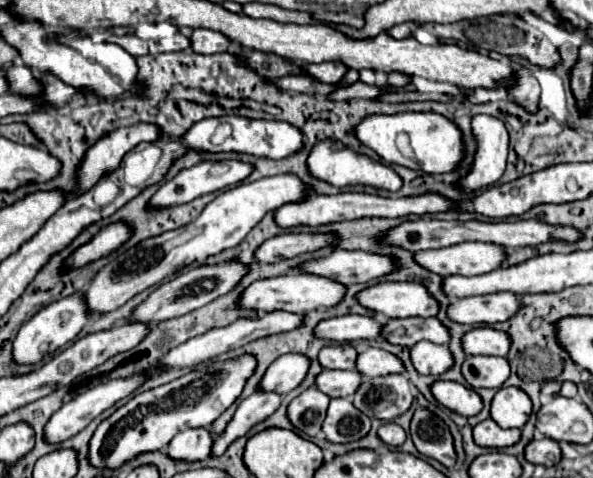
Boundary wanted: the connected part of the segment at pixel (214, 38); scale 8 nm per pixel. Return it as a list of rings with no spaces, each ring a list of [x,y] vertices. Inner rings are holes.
[[[205,28],[193,30],[189,42],[191,42],[189,50],[197,54],[219,54],[219,52],[227,52],[231,46],[229,38],[225,38],[221,32],[205,30]]]

